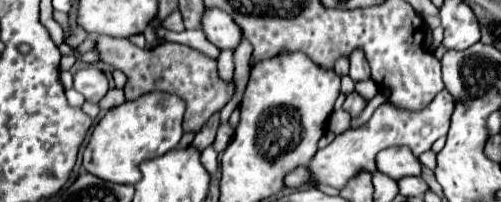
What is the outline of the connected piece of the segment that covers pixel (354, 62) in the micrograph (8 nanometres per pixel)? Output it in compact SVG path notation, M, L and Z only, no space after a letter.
M360 50L350 56L350 78L354 82L370 80L370 66L368 66L368 62Z

